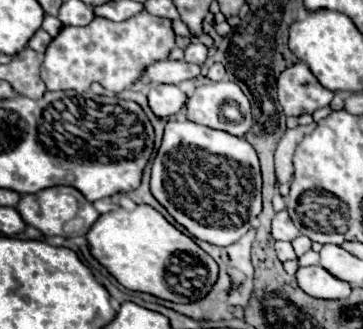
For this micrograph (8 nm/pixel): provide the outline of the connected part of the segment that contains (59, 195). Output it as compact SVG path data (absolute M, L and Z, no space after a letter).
M64 185L50 187L50 189L44 189L42 193L34 193L34 195L22 195L16 209L20 211L22 219L28 225L40 229L46 237L86 235L90 231L90 227L94 225L94 221L100 217L100 213L94 209L94 205L90 201L86 201L86 197L78 189L64 187Z

